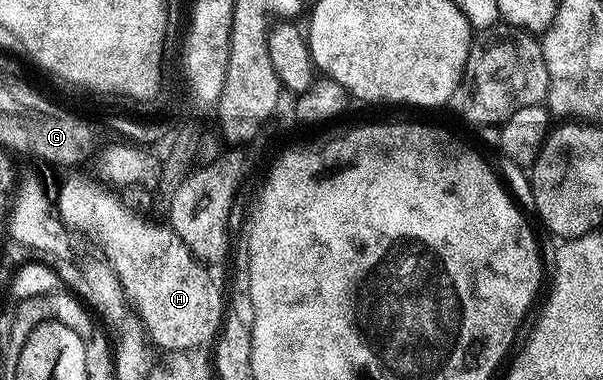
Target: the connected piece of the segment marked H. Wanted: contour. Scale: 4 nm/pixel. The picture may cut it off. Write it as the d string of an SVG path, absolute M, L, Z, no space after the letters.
M68 179L61 185L58 211L66 220L67 226L74 231L85 231L90 238L100 243L107 255L107 262L111 264L121 281L124 294L130 300L134 311L136 306L149 337L163 352L203 348L211 344L221 330L226 308L225 296L220 296L220 287L208 272L211 270L192 256L188 246L172 232L171 226L159 227L156 223L147 223L147 218L138 218L136 213L126 209L119 194L111 195L111 190L97 186L84 179Z

